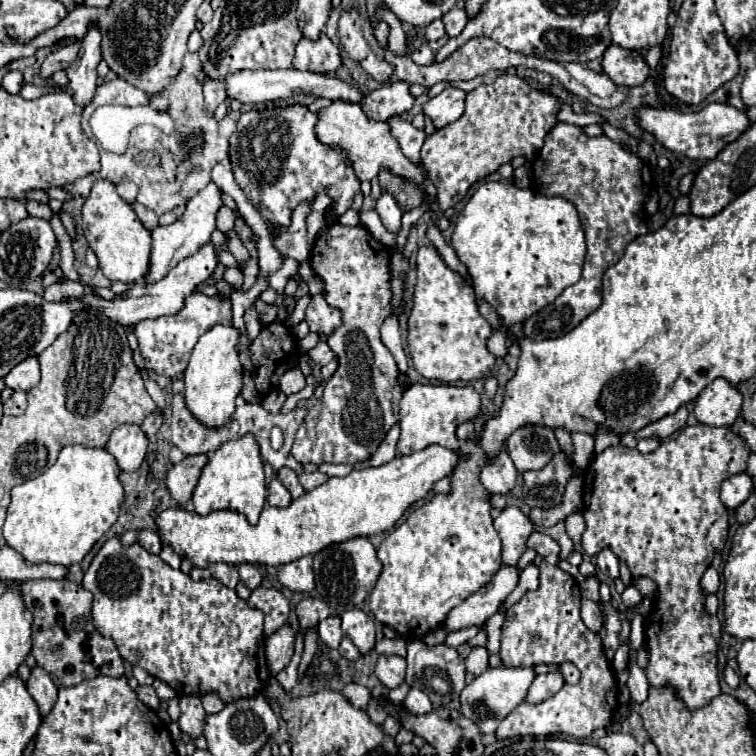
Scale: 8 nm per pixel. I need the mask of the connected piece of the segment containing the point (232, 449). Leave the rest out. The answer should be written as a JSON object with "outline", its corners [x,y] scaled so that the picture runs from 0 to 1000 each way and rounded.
{"outline":[[[323,574],[312,582],[302,582],[275,603],[275,614],[267,619],[265,635],[254,656],[257,675],[265,683],[272,683],[283,675],[312,675],[320,677],[331,688],[331,693],[339,693],[349,672],[349,664],[352,664],[349,611],[344,603],[344,587],[336,579],[336,574]]]}

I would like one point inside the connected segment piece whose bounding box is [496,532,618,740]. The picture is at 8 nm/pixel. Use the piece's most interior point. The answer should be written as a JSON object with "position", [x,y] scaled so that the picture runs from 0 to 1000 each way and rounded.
{"position":[720,829]}

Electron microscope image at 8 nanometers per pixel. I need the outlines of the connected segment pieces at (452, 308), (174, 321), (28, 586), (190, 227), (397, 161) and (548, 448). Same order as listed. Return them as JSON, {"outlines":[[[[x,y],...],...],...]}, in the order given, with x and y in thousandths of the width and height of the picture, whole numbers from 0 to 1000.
{"outlines":[[[[558,325],[553,331],[550,354],[553,373],[548,381],[548,405],[540,421],[540,460],[548,487],[561,500],[590,508],[643,500],[656,476],[643,460],[651,434],[630,407],[627,384],[611,370],[611,365],[587,349],[574,325]]],[[[272,389],[249,392],[241,413],[230,418],[214,418],[183,426],[180,447],[185,452],[185,466],[193,476],[193,487],[204,489],[209,497],[225,497],[225,500],[230,500],[230,495],[243,492],[262,447],[270,439],[275,439],[283,429],[307,429],[307,405],[304,399],[294,399],[291,394],[278,394]]],[[[40,767],[26,772],[34,802],[45,812],[42,865],[66,889],[74,907],[98,907],[124,894],[161,894],[164,878],[148,847],[138,847],[122,823],[122,786],[93,767]]],[[[278,241],[272,249],[267,249],[259,259],[254,259],[246,270],[243,283],[225,299],[209,299],[201,307],[201,331],[198,331],[198,352],[190,365],[193,376],[204,376],[214,370],[238,344],[246,339],[254,339],[267,323],[278,320],[280,307],[286,304],[286,280],[296,272],[294,267],[294,251]]],[[[439,135],[437,140],[429,140],[421,146],[421,161],[418,161],[418,183],[421,188],[431,193],[444,193],[458,204],[460,217],[468,222],[474,238],[492,238],[503,225],[516,225],[526,233],[537,233],[548,243],[558,249],[558,225],[542,217],[542,212],[532,204],[526,188],[516,180],[516,169],[511,161],[489,159],[481,146],[474,138],[458,138],[458,135]]],[[[693,561],[669,582],[672,601],[680,608],[680,616],[690,622],[714,622],[730,603],[741,595],[733,571],[722,563]]]]}

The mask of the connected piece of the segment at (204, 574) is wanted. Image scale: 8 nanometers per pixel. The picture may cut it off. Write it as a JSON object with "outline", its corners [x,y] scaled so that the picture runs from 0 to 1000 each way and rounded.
{"outline":[[[278,746],[275,751],[254,751],[251,762],[257,767],[272,767],[272,765],[286,765],[288,770],[294,770],[302,778],[312,778],[312,772],[317,770],[315,754],[307,746]]]}

